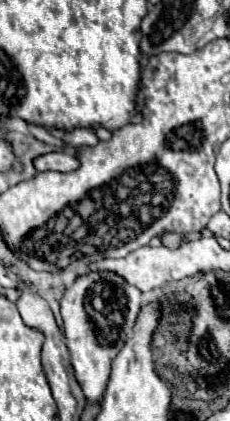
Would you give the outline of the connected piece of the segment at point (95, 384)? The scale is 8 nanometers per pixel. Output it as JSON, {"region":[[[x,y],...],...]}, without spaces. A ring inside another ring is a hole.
{"region":[[[107,270],[79,276],[65,288],[61,298],[65,344],[71,352],[75,378],[89,402],[101,400],[109,380],[111,362],[127,342],[141,304],[141,290],[129,286],[129,282],[125,282],[121,276]]]}

